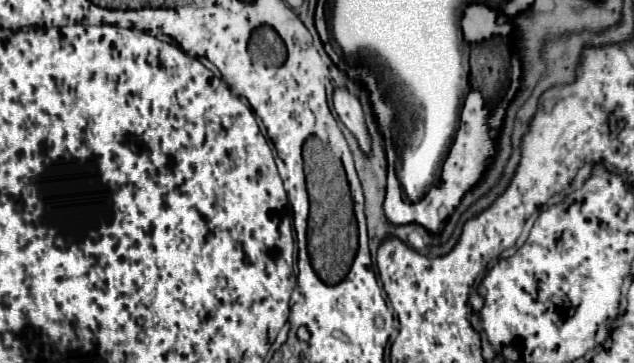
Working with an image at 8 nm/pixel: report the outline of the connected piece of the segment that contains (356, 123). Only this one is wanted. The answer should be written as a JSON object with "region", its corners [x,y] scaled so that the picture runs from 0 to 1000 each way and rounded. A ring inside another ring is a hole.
{"region":[[[528,242],[525,248],[525,298],[528,298],[535,331],[560,375],[569,419],[585,424],[585,375],[576,347],[576,320],[573,320],[566,270],[560,259],[554,259],[547,242]]]}

